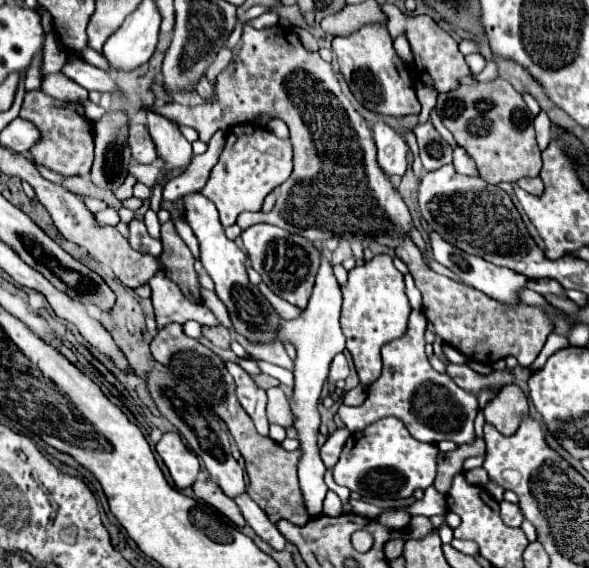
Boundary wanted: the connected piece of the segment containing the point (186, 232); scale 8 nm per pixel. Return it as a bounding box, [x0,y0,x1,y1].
[161,200,199,259]

